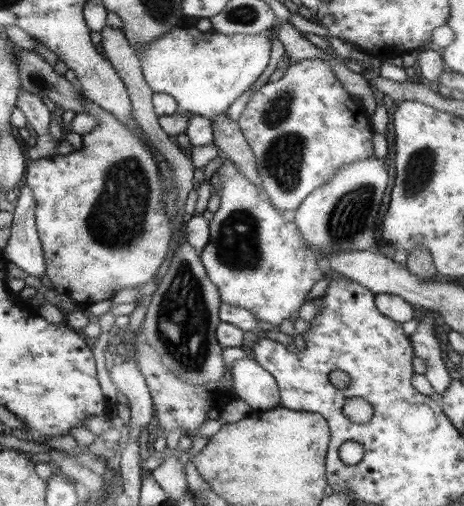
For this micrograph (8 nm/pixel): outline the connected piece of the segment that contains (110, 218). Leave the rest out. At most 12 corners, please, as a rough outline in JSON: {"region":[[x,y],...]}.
{"region":[[98,123],[26,161],[45,283],[72,302],[150,281],[172,235],[156,158]]}

